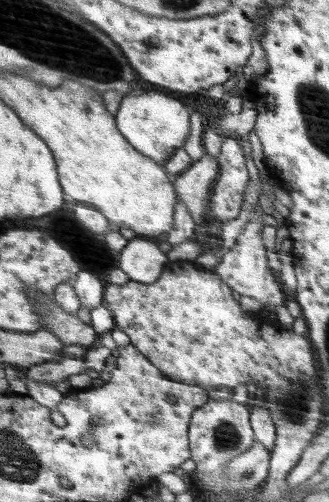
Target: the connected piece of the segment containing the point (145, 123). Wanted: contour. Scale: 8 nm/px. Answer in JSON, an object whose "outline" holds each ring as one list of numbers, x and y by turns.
{"outline":[[149,91,149,93,131,93,120,103,116,117,116,125,132,146,147,157,155,160,159,165,165,162,184,146,189,137,191,109,183,99,171,99,163,93]]}

